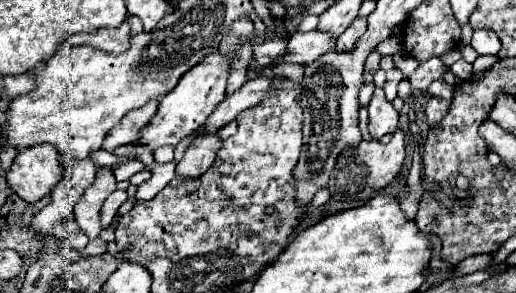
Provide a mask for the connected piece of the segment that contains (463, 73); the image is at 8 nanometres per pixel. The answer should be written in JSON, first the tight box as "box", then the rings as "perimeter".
{"box":[450,59,473,80],"perimeter":[[[458,59],[452,67],[450,67],[450,71],[454,73],[454,75],[462,80],[470,79],[473,75],[473,67],[472,64],[466,63],[464,59]]]}

